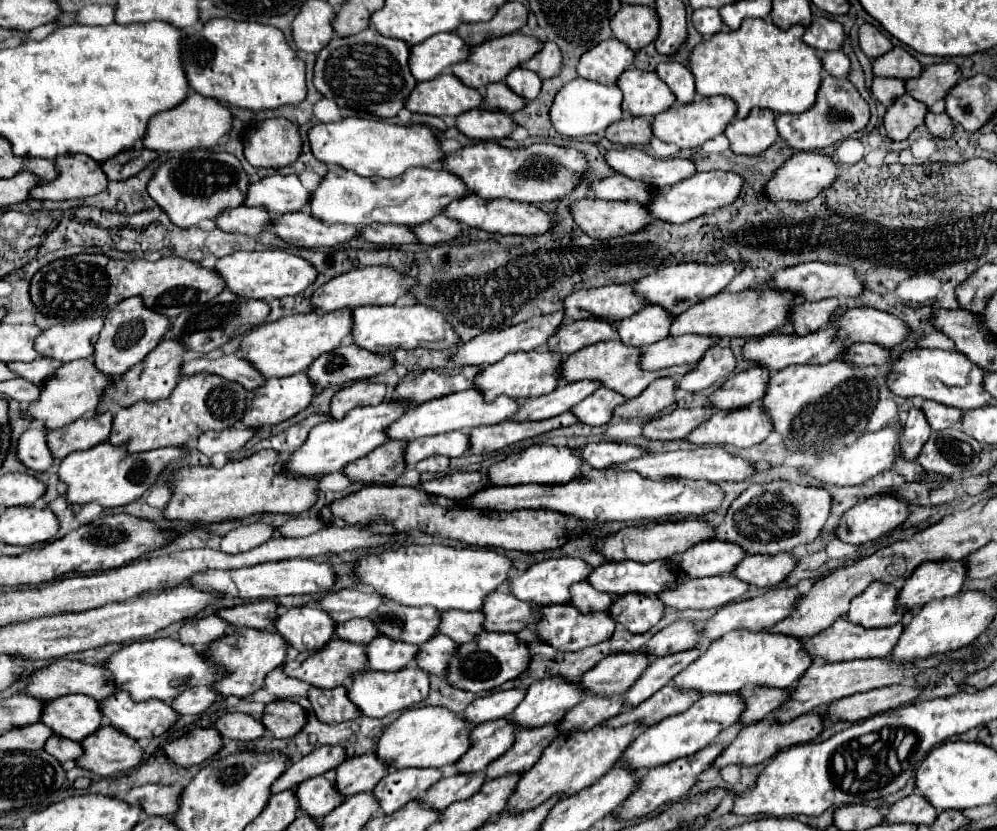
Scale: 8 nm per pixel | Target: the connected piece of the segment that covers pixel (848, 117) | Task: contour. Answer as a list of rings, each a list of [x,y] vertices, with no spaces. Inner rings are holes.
[[[827,76],[819,88],[817,104],[803,114],[779,116],[777,130],[787,140],[787,144],[795,150],[821,150],[863,130],[869,122],[869,116],[871,116],[869,104],[861,98],[859,90],[849,80]]]

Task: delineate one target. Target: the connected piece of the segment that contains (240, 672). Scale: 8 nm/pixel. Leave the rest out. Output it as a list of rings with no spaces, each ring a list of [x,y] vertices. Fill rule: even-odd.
[[[241,628],[233,634],[223,636],[221,640],[215,640],[209,650],[205,650],[205,658],[213,664],[223,664],[227,670],[231,670],[229,676],[221,678],[219,684],[215,684],[215,690],[223,696],[239,696],[245,698],[253,692],[257,692],[265,684],[265,676],[285,664],[289,644],[283,642],[283,636],[271,630],[253,630],[253,628]]]

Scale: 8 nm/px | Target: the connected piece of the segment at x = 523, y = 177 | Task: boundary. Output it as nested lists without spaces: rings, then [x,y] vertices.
[[[477,142],[445,156],[445,168],[455,172],[471,192],[483,200],[519,200],[529,204],[551,204],[571,194],[587,172],[589,164],[581,150],[555,146],[549,142],[531,144],[525,148],[507,148],[499,142]]]

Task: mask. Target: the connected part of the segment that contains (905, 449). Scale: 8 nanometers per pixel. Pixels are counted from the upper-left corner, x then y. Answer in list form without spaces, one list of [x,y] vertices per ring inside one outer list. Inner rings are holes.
[[[911,408],[907,422],[903,424],[903,434],[899,438],[899,450],[905,460],[917,460],[923,444],[929,440],[931,428],[927,420],[923,418],[923,412],[919,408]]]

